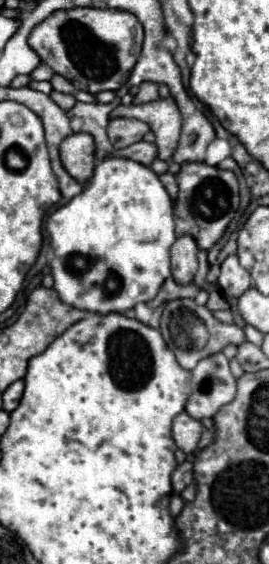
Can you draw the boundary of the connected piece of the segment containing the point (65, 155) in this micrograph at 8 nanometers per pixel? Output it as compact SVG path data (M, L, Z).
M72 133L60 143L60 159L64 169L78 181L88 183L94 175L94 139L88 133Z

